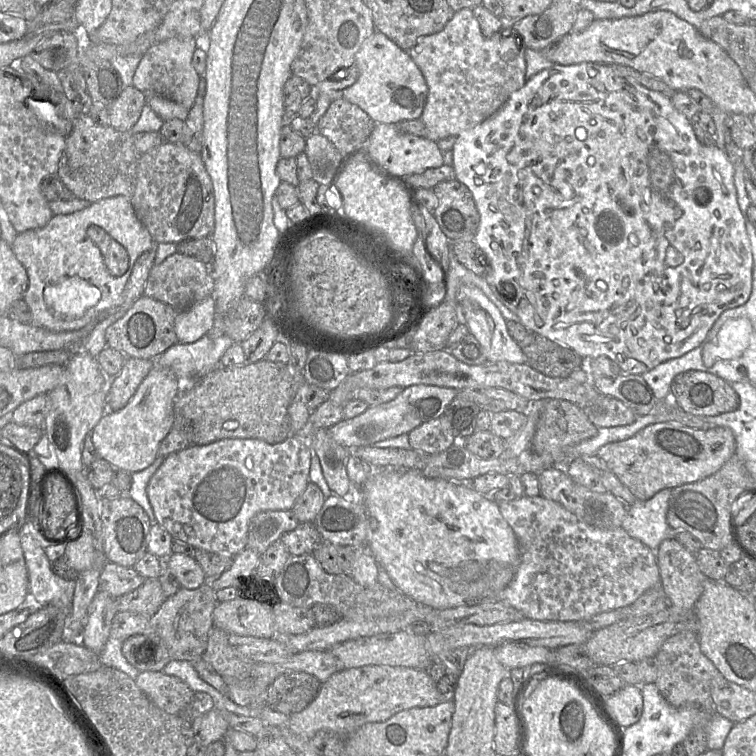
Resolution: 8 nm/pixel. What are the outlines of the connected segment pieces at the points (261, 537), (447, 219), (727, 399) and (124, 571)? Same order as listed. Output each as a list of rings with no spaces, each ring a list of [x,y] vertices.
[[[291,510],[259,512],[249,522],[246,548],[262,554],[269,545],[298,525]]]
[[[454,179],[438,183],[432,190],[437,198],[433,217],[447,239],[474,241],[480,214],[468,187]]]
[[[686,371],[671,383],[670,398],[684,412],[698,417],[713,417],[734,412],[740,399],[722,378],[703,371]]]
[[[107,561],[100,573],[99,591],[119,598],[140,587],[146,578],[133,567],[124,567]]]

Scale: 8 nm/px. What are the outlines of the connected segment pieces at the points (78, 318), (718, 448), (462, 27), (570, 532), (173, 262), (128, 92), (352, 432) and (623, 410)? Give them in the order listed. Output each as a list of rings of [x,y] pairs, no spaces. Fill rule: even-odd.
[[[122,195],[104,198],[99,201],[92,202],[88,207],[72,214],[54,215],[44,227],[17,234],[12,244],[12,250],[17,259],[25,267],[28,274],[29,284],[23,296],[23,300],[27,303],[30,309],[32,325],[54,332],[75,331],[82,329],[95,321],[103,319],[104,315],[107,315],[108,312],[111,312],[116,307],[121,305],[123,292],[128,279],[130,278],[135,262],[142,253],[152,249],[155,244],[159,244],[154,242],[149,231],[136,216],[130,200],[131,199],[128,199]]]
[[[661,422],[646,426],[627,440],[607,443],[597,451],[596,456],[606,463],[637,500],[646,501],[663,489],[695,483],[715,474],[735,453],[736,441],[728,428],[693,429],[676,422]]]
[[[471,8],[456,11],[440,32],[418,38],[408,53],[428,86],[426,104],[420,117],[427,129],[426,138],[438,142],[447,137],[456,137],[495,114],[509,96],[527,81],[526,48],[512,24],[504,23],[494,35],[485,37]]]
[[[542,495],[523,496],[497,503],[512,528],[519,547],[519,560],[510,583],[496,597],[520,611],[525,618],[540,621],[580,621],[599,613],[634,603],[648,589],[660,584],[654,552],[621,527],[604,530],[580,521],[561,504]]]
[[[176,252],[163,262],[153,265],[145,284],[144,296],[166,303],[181,311],[212,296],[213,291],[214,279],[209,265]]]
[[[134,86],[125,87],[120,96],[107,108],[110,125],[120,132],[130,132],[145,103],[145,94]]]
[[[411,385],[405,387],[391,401],[369,406],[362,414],[343,419],[328,429],[330,437],[347,449],[372,446],[374,443],[393,438],[410,431],[421,424],[440,418],[447,406],[457,396],[458,390],[434,385]]]
[[[598,393],[593,399],[576,404],[597,428],[626,426],[635,422],[637,415],[621,401]]]

